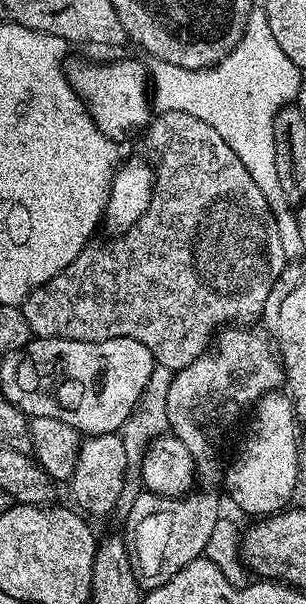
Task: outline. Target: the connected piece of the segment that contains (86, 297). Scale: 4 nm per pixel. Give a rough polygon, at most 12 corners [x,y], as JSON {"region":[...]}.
{"region":[[158,113],[153,199],[25,297],[38,338],[179,371],[253,324],[279,228],[209,124]]}

